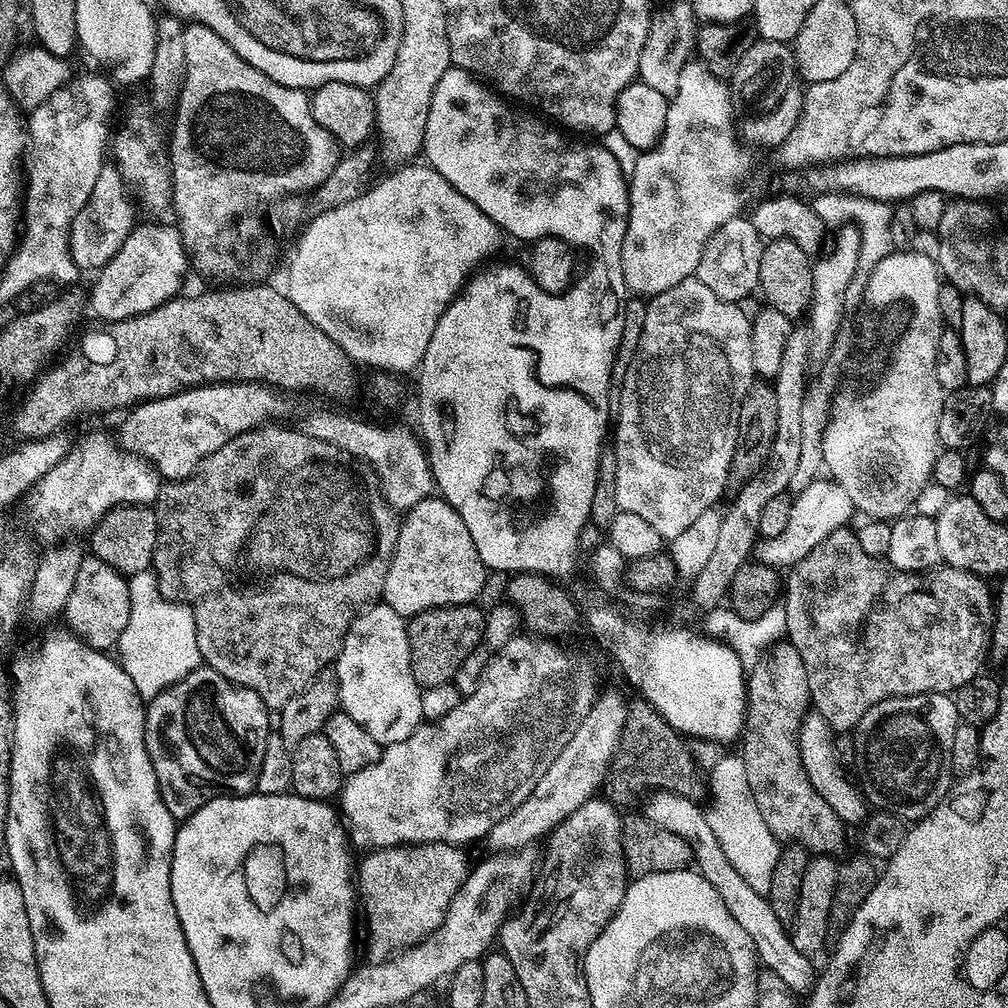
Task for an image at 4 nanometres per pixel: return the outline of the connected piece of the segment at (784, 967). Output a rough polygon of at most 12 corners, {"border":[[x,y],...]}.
{"border":[[656,790],[642,815],[686,838],[700,876],[757,961],[807,997],[818,968],[722,854],[691,795]]}

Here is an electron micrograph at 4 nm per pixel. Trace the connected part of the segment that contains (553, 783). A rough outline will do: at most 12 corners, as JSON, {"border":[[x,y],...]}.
{"border":[[601,691],[530,798],[488,831],[525,849],[605,787],[629,701]]}

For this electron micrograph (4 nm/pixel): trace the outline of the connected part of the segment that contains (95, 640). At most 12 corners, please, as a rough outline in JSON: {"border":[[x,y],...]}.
{"border":[[85,555],[67,631],[115,649],[130,622],[128,580]]}

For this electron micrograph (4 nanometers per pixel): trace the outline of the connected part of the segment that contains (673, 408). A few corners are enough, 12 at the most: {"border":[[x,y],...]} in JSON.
{"border":[[687,276],[646,304],[614,494],[671,542],[713,507],[752,320]]}

